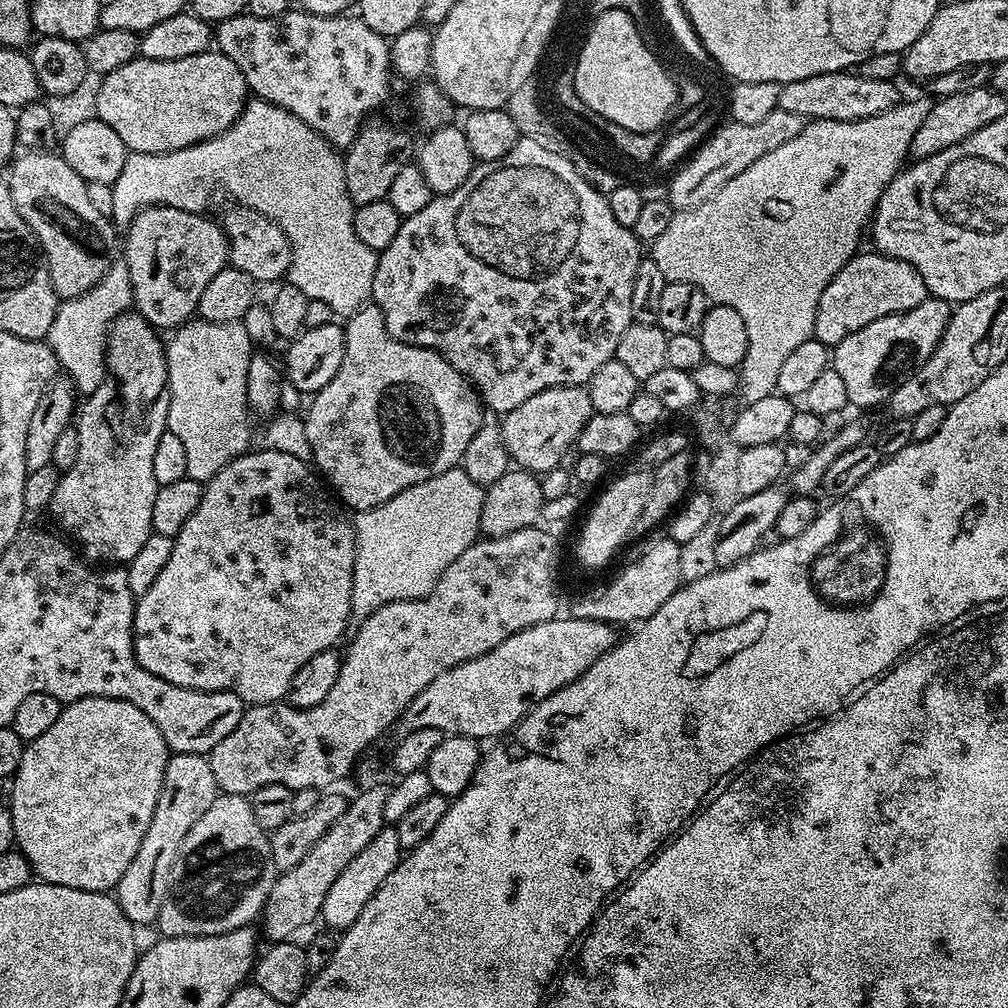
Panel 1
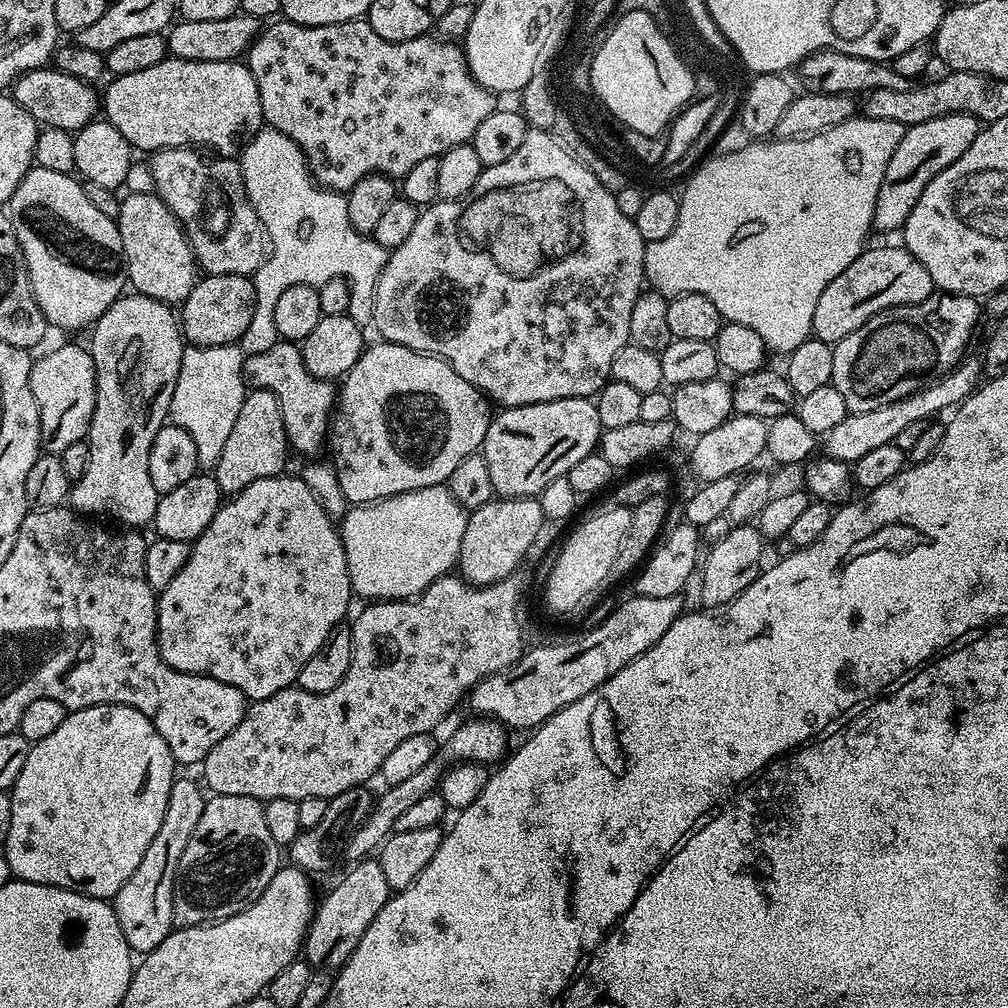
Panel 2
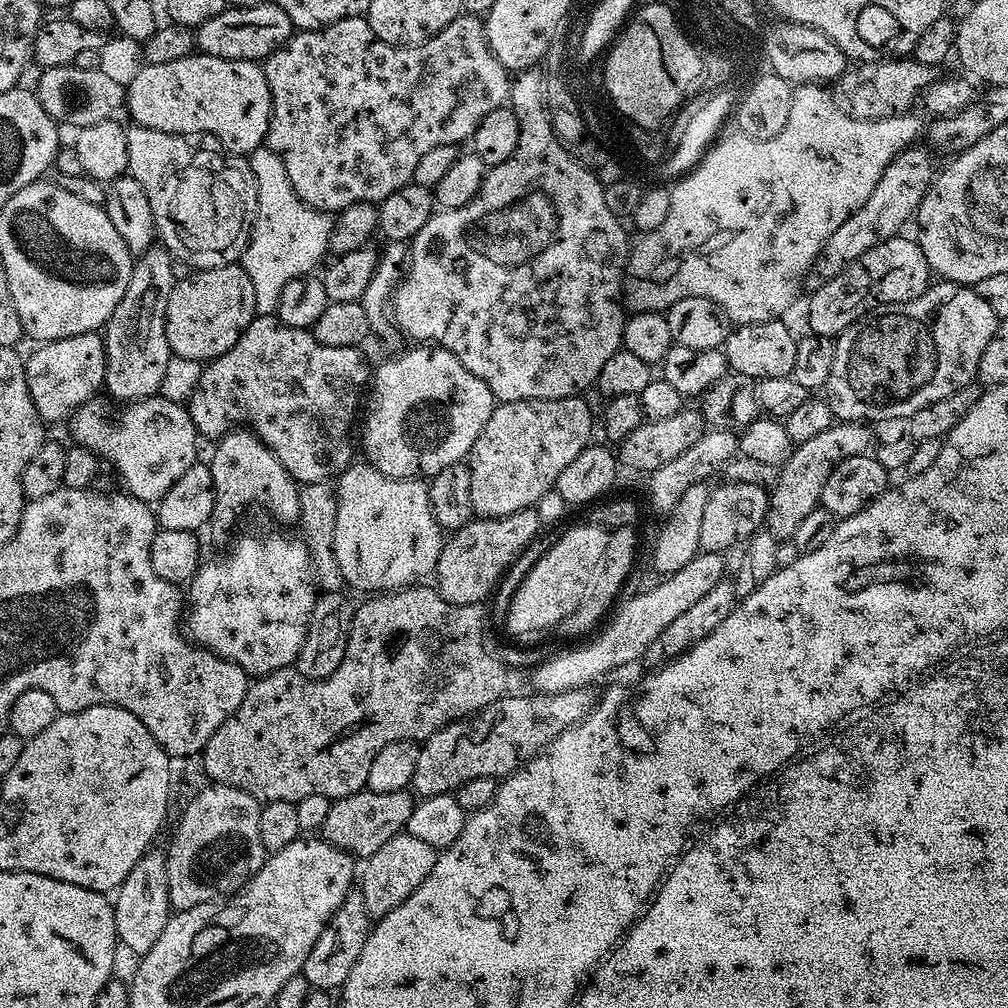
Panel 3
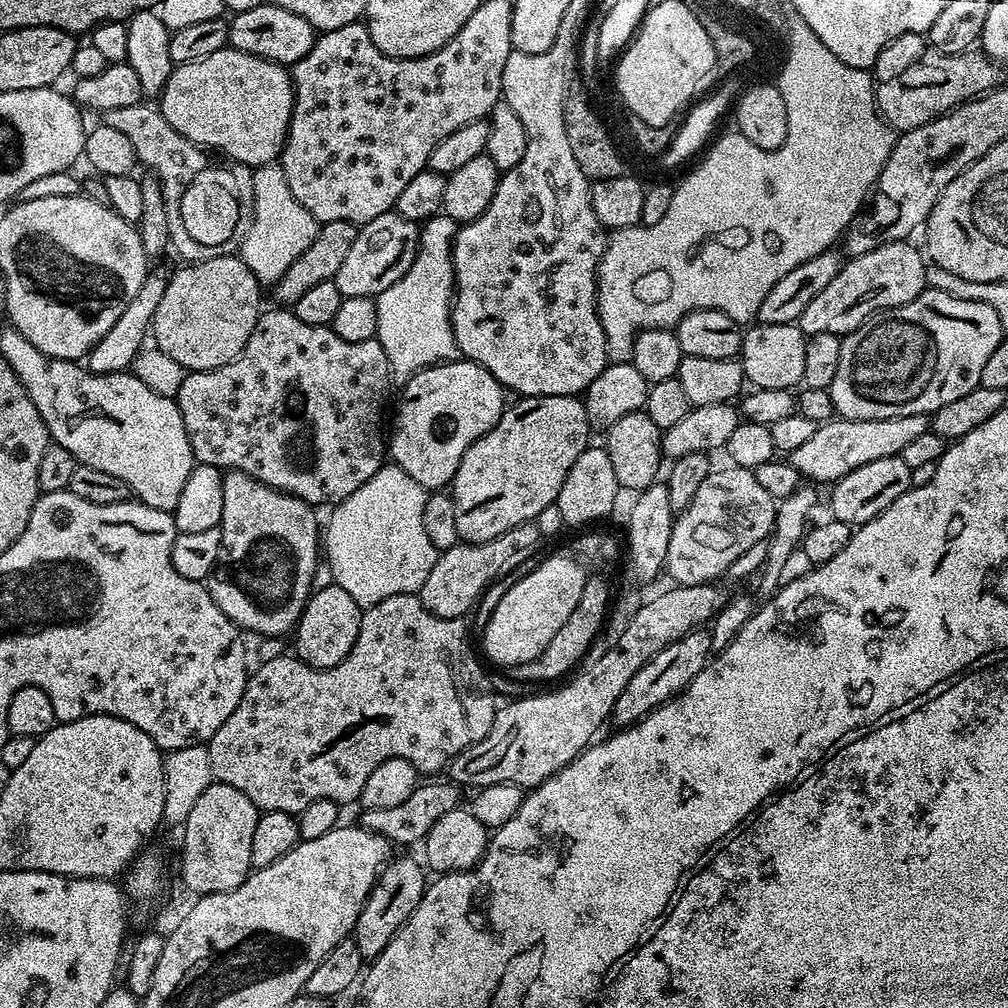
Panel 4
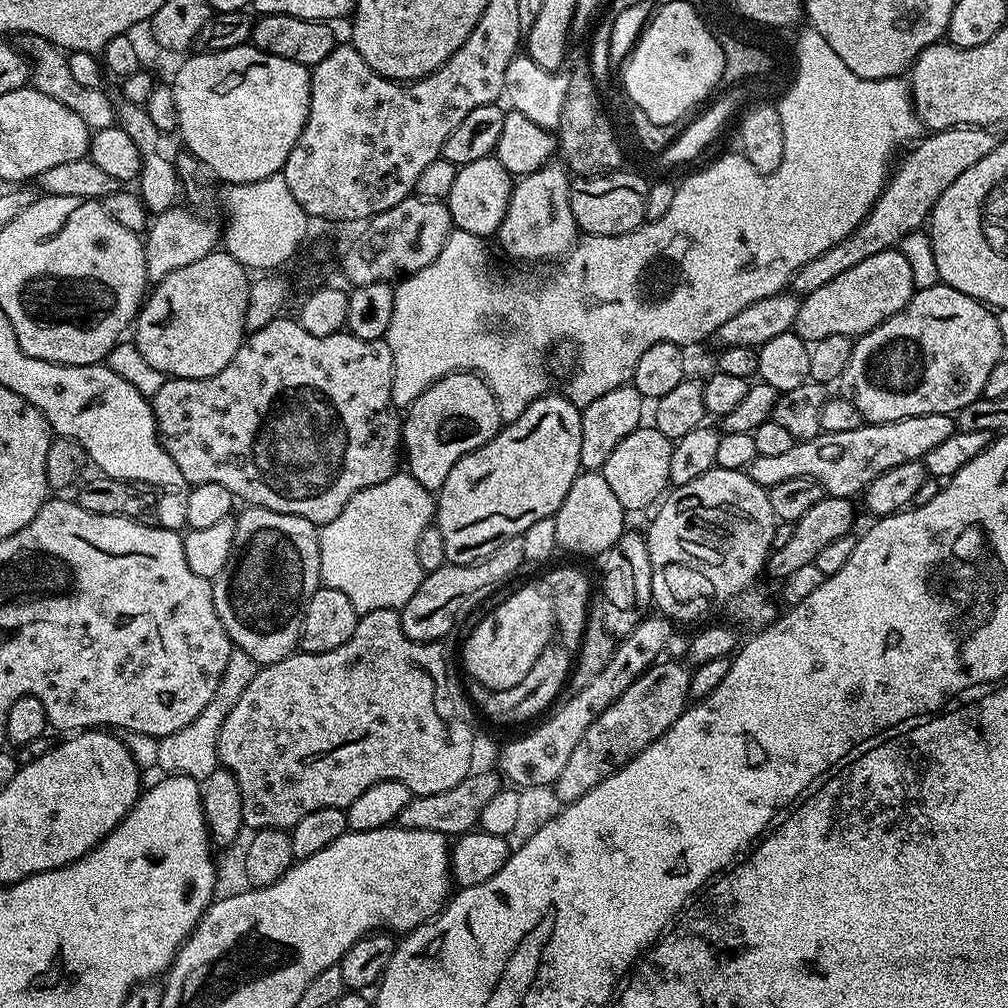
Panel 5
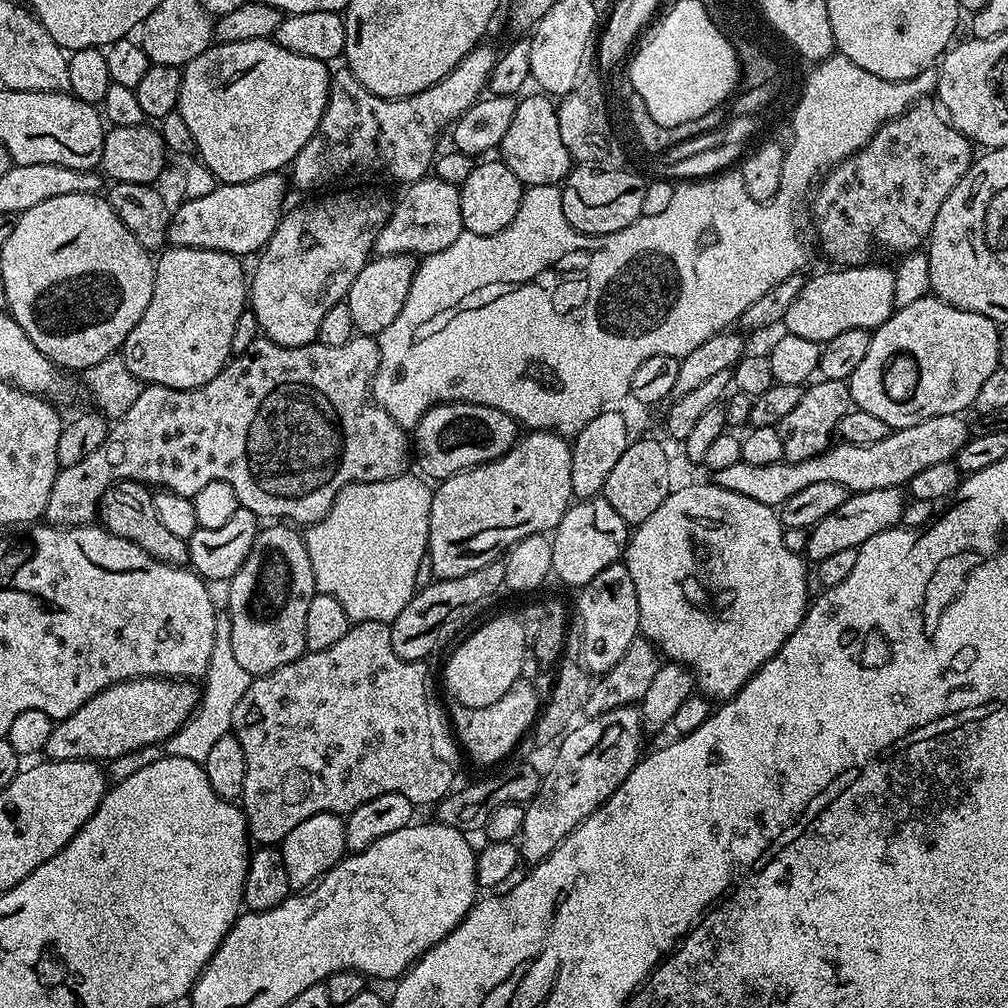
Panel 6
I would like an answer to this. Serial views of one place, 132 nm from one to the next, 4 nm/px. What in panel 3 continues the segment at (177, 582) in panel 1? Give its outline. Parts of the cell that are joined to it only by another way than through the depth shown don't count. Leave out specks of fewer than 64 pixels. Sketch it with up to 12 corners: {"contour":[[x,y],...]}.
{"contour":[[299,535],[240,536],[186,585],[192,643],[295,665],[318,585]]}

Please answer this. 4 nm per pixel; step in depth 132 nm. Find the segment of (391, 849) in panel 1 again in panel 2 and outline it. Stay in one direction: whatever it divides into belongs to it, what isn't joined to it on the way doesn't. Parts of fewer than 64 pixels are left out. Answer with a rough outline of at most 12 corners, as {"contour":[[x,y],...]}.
{"contour":[[379,859],[352,869],[315,905],[302,945],[339,970],[386,906]]}

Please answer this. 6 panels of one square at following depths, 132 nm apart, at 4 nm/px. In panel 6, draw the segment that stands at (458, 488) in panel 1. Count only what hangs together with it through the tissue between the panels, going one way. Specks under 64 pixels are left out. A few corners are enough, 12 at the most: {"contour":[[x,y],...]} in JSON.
{"contour":[[345,484],[303,533],[317,593],[388,624],[418,591],[433,489]]}

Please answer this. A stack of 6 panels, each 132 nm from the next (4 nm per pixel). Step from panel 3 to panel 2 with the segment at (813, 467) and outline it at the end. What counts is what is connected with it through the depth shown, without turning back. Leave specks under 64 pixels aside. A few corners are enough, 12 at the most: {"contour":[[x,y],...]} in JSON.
{"contour":[[979,359],[878,410],[849,412],[826,434],[833,460],[896,441],[978,387]]}

